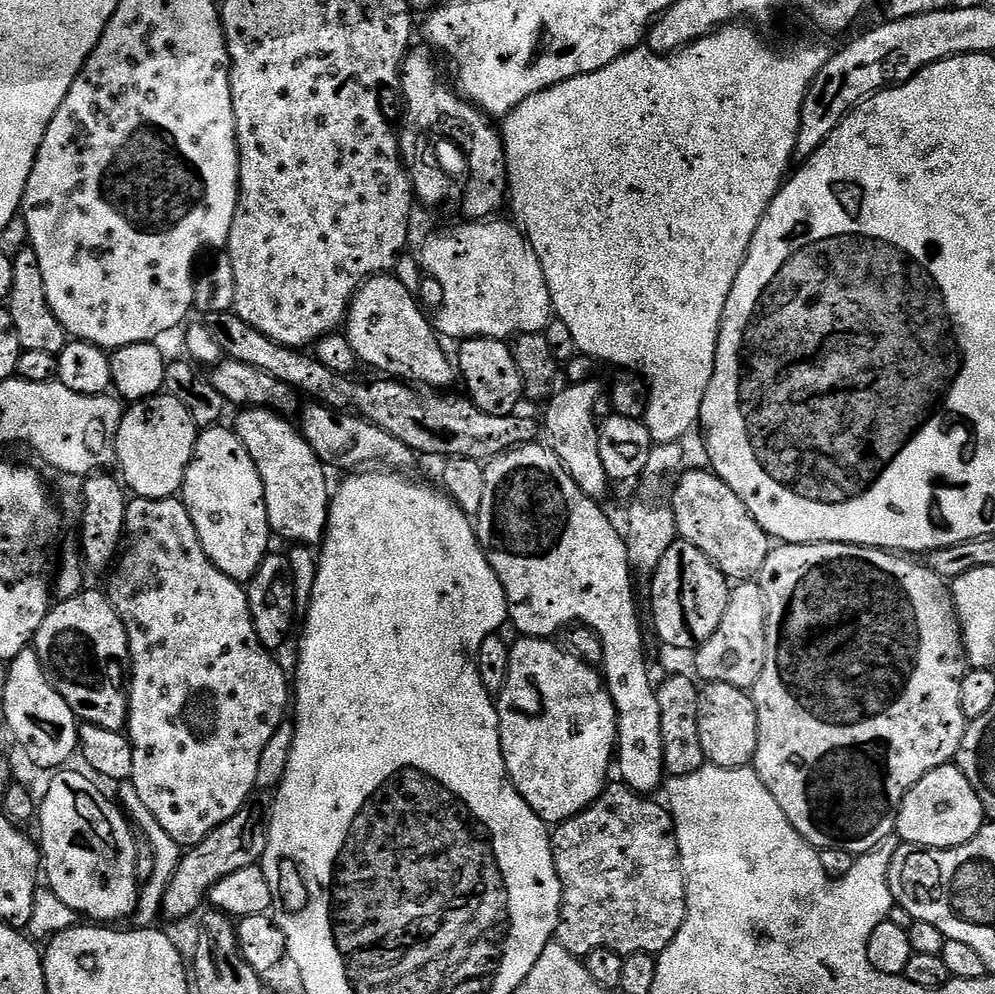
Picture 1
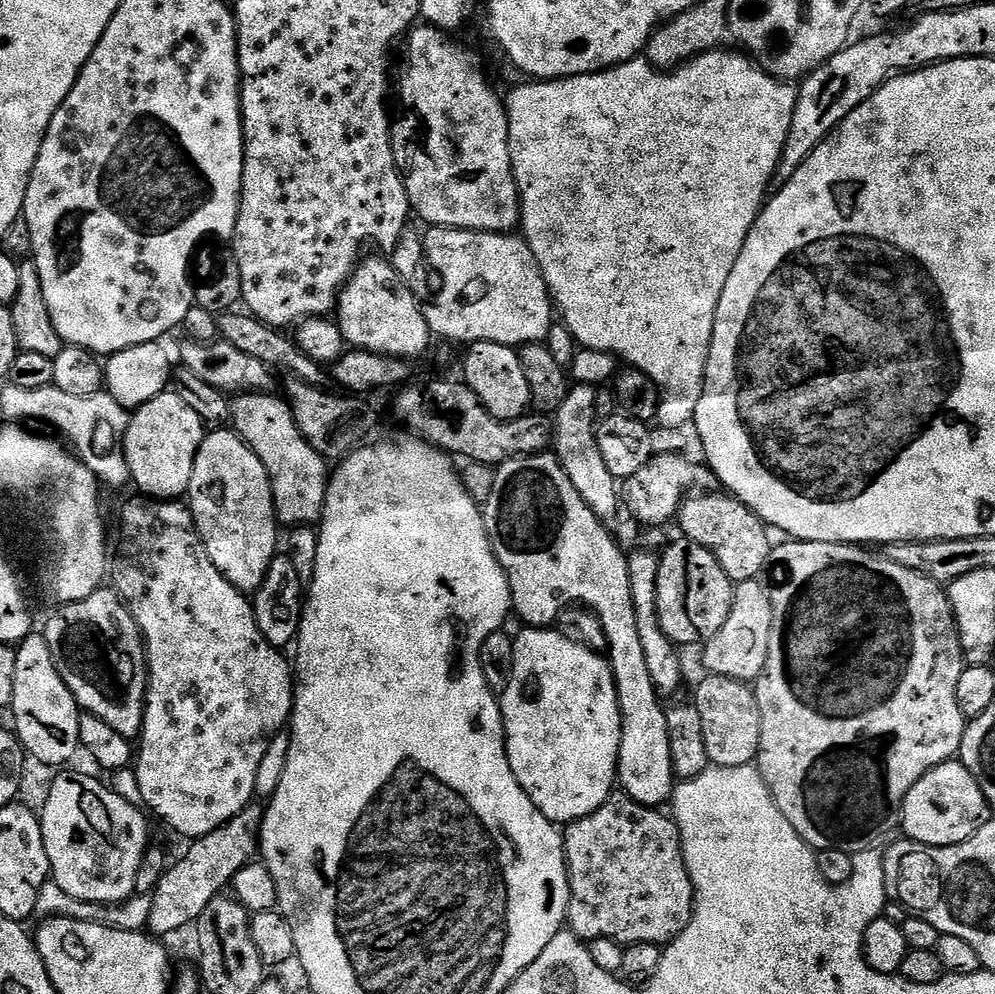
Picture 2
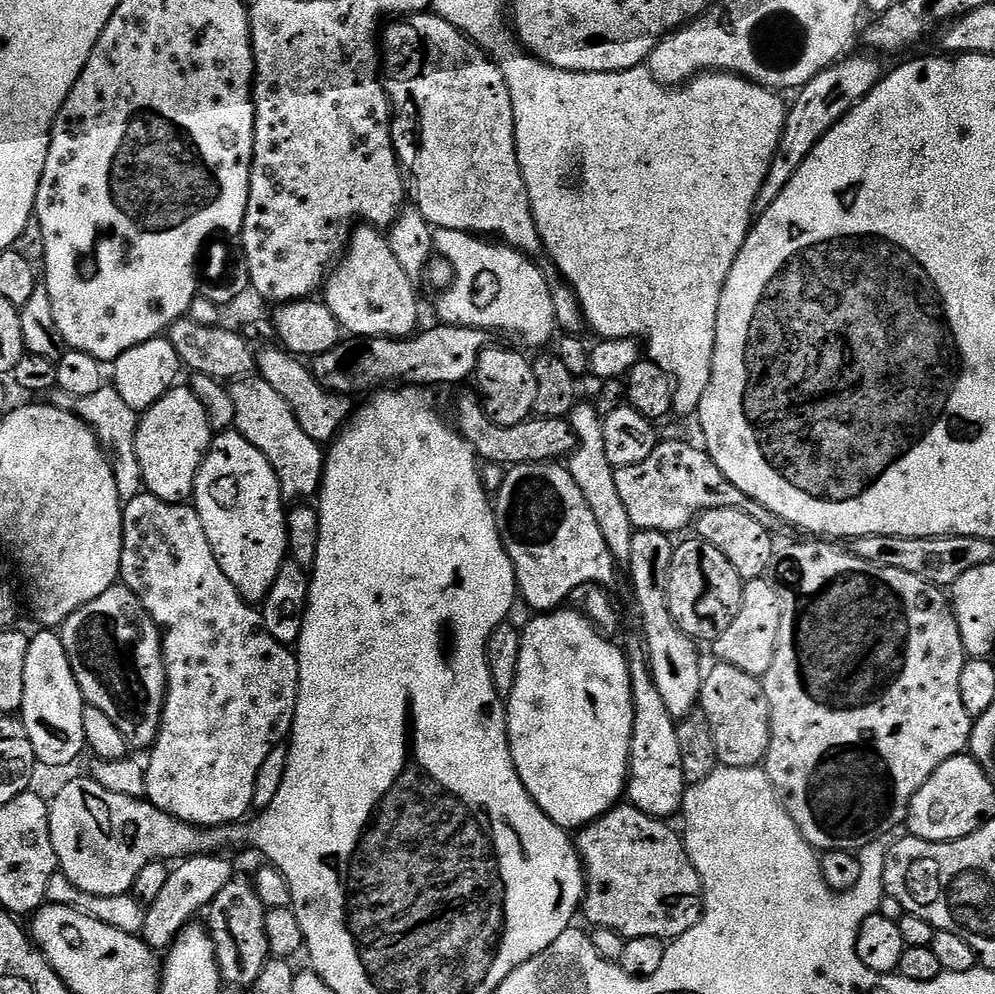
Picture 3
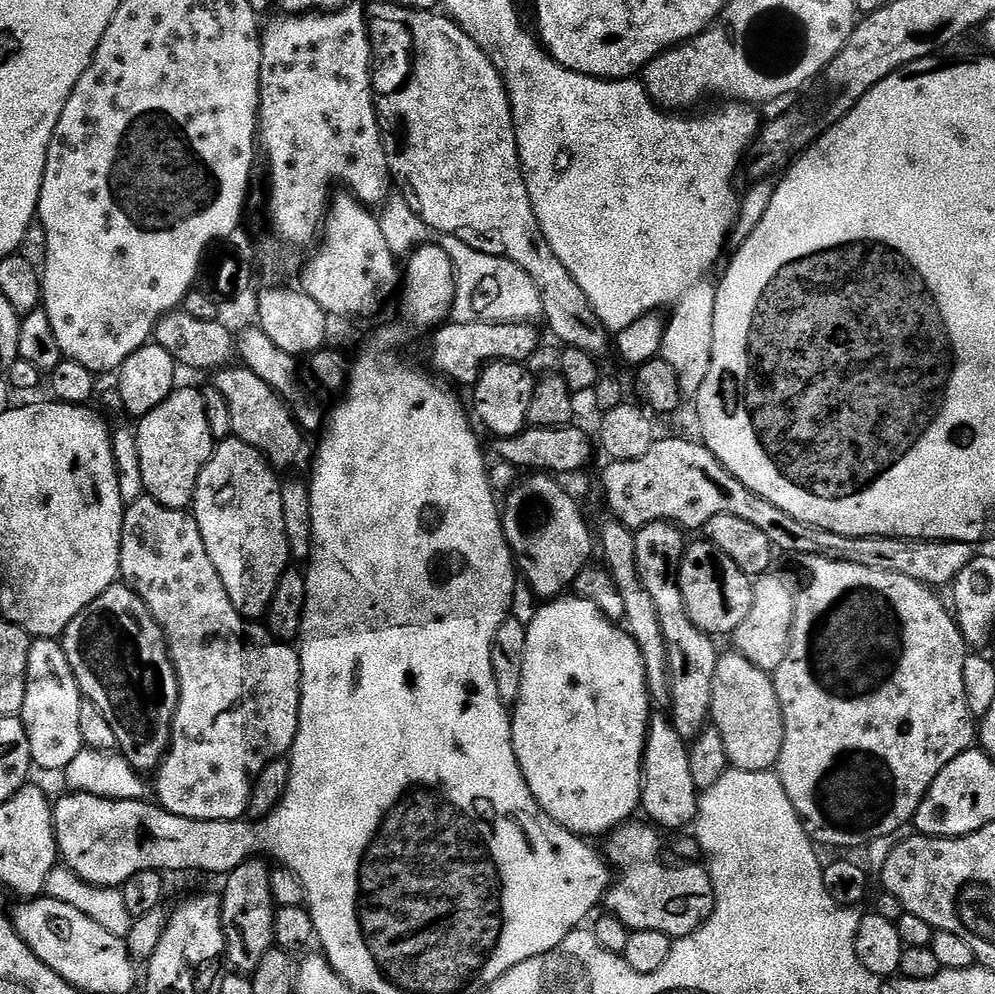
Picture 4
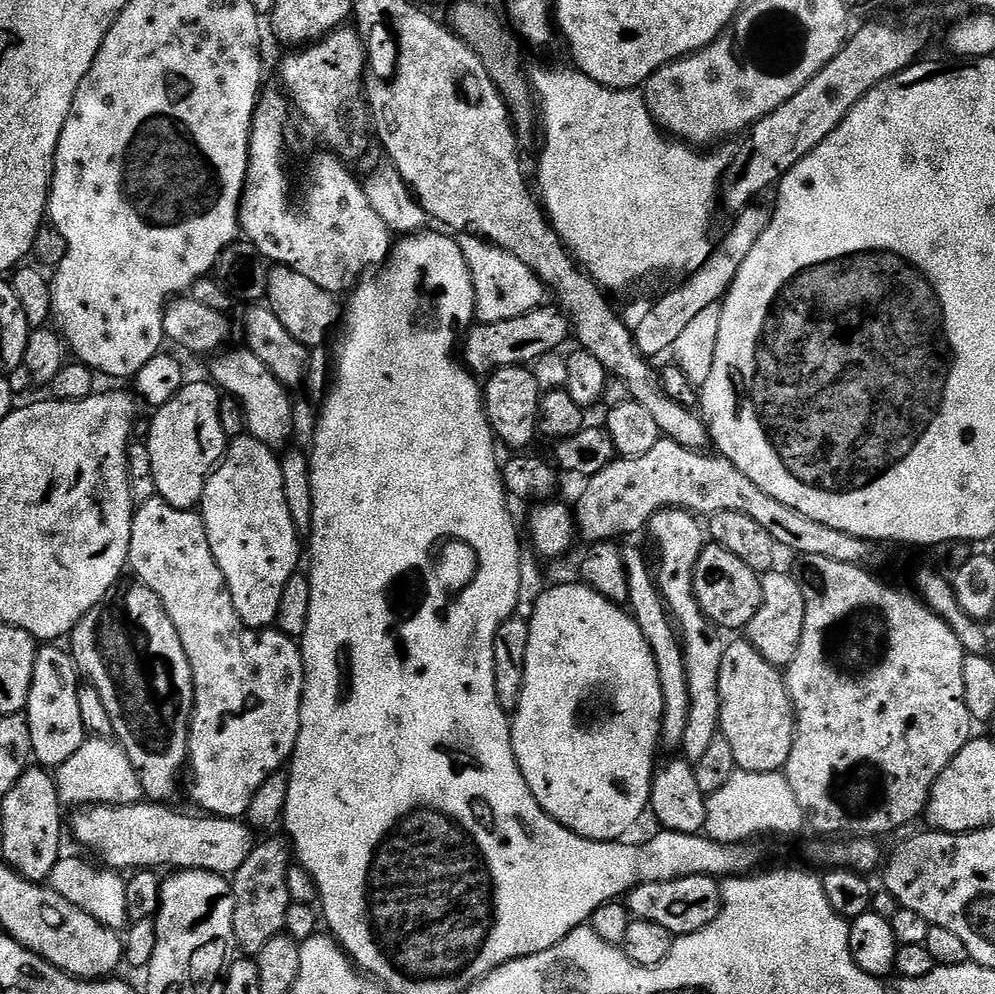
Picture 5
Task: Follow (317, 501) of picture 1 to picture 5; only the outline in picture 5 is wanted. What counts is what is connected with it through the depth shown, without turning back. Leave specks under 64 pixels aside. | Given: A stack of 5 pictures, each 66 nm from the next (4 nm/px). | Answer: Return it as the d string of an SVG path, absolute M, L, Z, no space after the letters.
M239 347L233 352L224 350L211 357L211 383L215 384L221 393L239 402L244 411L247 435L253 436L267 448L283 449L283 444L292 436L292 400L288 397L289 389L281 384L278 378L274 378L274 374L270 374L270 370L253 352L249 352L247 347Z

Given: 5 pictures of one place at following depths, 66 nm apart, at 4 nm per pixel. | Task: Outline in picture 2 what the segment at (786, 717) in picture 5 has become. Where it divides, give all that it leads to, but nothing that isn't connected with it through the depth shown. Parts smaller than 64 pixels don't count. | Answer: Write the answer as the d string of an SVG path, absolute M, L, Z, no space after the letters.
M711 674L696 688L694 703L702 717L702 738L706 738L706 754L718 768L737 768L752 764L760 753L762 718L756 693L743 680L731 680Z

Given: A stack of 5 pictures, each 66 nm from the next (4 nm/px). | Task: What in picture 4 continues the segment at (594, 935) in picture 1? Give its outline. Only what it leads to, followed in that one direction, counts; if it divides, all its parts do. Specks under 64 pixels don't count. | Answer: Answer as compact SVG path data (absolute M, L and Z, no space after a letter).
M640 818L619 824L607 833L602 852L614 869L614 879L608 885L602 904L631 931L658 930L673 938L683 938L697 932L712 916L716 905L712 879L703 863L676 862L680 864L668 868L660 857L659 834L651 823Z

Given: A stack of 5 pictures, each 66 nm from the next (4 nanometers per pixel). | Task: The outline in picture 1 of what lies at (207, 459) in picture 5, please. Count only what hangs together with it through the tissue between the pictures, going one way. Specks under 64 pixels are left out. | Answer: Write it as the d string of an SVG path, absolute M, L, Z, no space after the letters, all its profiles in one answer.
M157 394L129 403L120 417L116 435L116 464L127 491L141 500L175 497L183 489L197 435L198 429L190 410L186 410L178 398Z

